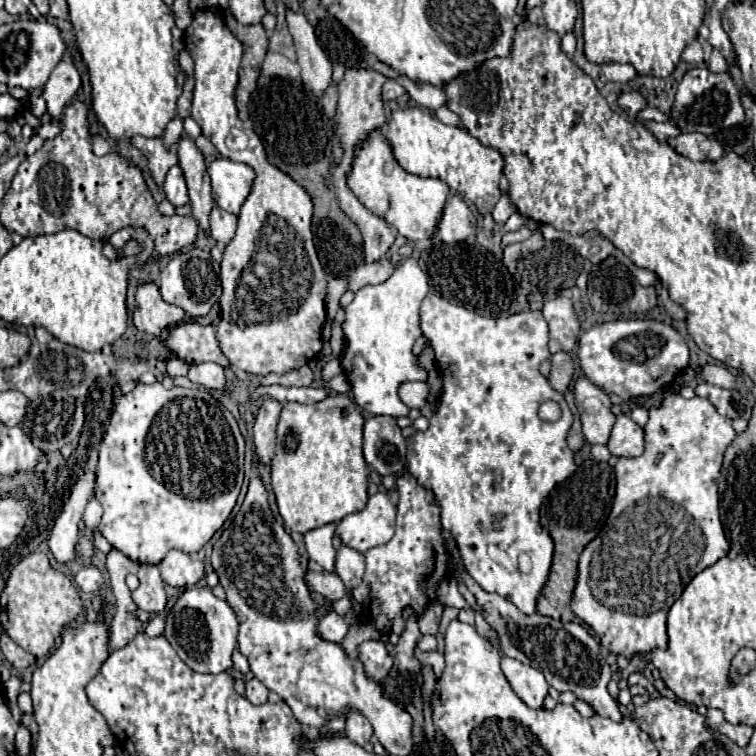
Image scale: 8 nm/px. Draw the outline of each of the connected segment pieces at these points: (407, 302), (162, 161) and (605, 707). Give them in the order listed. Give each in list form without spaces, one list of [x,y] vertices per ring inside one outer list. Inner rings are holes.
[[[414,258],[402,260],[384,284],[360,288],[354,294],[352,304],[346,308],[346,320],[342,324],[346,336],[342,368],[352,384],[354,402],[364,408],[364,412],[398,418],[408,416],[410,412],[410,408],[398,398],[400,384],[416,379],[426,381],[428,376],[428,372],[418,365],[418,357],[412,354],[412,346],[416,338],[422,336],[418,308],[430,286],[426,272]],[[390,282],[398,282],[398,288],[390,288]],[[376,304],[380,304],[380,314],[376,312]]]
[[[134,136],[132,144],[138,150],[142,150],[142,154],[146,156],[148,170],[150,170],[150,176],[156,182],[156,186],[162,186],[170,166],[174,166],[178,162],[174,150],[166,150],[160,138],[140,138],[140,136]]]
[[[460,570],[460,572],[456,572],[456,576],[458,576],[458,574],[460,574],[460,580],[466,582],[468,590],[474,594],[476,602],[480,604],[484,620],[488,620],[488,626],[496,632],[496,636],[498,636],[498,638],[496,638],[496,642],[498,642],[496,646],[498,646],[498,650],[500,650],[504,656],[514,658],[514,660],[520,660],[522,664],[528,664],[528,666],[532,666],[532,668],[540,668],[540,670],[544,672],[544,678],[548,680],[548,684],[550,684],[552,688],[556,688],[558,692],[574,692],[580,700],[584,700],[586,704],[590,704],[598,716],[606,716],[606,718],[612,718],[612,720],[616,720],[616,722],[622,718],[622,714],[620,714],[620,710],[618,710],[618,702],[616,702],[616,700],[608,694],[608,690],[606,690],[606,684],[610,682],[612,676],[610,676],[608,662],[604,660],[604,656],[602,656],[602,652],[600,652],[600,644],[598,644],[580,624],[574,624],[574,622],[564,624],[564,622],[552,620],[552,618],[542,616],[542,614],[526,616],[526,614],[522,614],[512,602],[508,602],[506,598],[502,598],[502,596],[498,596],[498,594],[484,592],[484,590],[468,576],[468,572]]]

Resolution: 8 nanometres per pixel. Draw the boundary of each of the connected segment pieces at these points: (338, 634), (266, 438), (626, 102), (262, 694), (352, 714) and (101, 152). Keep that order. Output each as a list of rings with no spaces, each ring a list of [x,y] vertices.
[[[350,610],[346,616],[340,616],[340,614],[336,614],[336,612],[326,614],[326,616],[320,618],[320,624],[318,624],[316,630],[320,632],[320,636],[324,636],[324,640],[340,642],[340,640],[346,636],[350,624],[356,622],[356,616],[358,616],[358,614],[356,614],[354,610]]]
[[[268,398],[256,416],[254,422],[254,446],[256,446],[256,456],[258,456],[258,466],[270,464],[274,456],[274,440],[276,440],[276,424],[280,416],[282,404]]]
[[[624,92],[624,94],[618,98],[618,104],[620,104],[620,108],[622,108],[628,116],[638,116],[638,112],[648,106],[646,98],[644,98],[640,92]]]
[[[252,678],[250,682],[246,682],[246,698],[252,704],[264,704],[268,700],[268,688],[260,680]]]
[[[350,710],[346,714],[346,736],[354,744],[364,746],[370,740],[370,736],[372,736],[372,724],[370,724],[370,720],[362,712]]]
[[[92,135],[91,143],[92,143],[93,152],[97,156],[104,156],[111,152],[111,146],[109,144],[109,141],[101,136]]]

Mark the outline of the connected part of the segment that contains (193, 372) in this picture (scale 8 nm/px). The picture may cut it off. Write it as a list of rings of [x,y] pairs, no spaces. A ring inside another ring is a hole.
[[[204,362],[204,364],[192,364],[188,378],[208,390],[218,390],[226,386],[226,378],[224,378],[224,368],[212,362]]]

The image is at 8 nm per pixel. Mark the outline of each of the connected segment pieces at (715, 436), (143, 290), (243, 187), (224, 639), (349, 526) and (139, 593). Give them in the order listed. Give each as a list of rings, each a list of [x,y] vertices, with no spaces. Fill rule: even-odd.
[[[672,394],[670,398],[666,398],[662,402],[660,408],[652,408],[650,410],[650,420],[644,426],[644,432],[646,432],[646,450],[644,450],[644,454],[640,458],[620,458],[616,468],[614,468],[616,470],[616,498],[614,498],[614,506],[612,506],[612,512],[610,512],[608,520],[606,520],[606,526],[600,532],[600,536],[596,538],[596,542],[592,542],[580,556],[578,582],[576,582],[576,590],[574,590],[574,598],[572,598],[574,614],[580,620],[584,620],[596,632],[596,636],[600,638],[600,644],[606,646],[610,652],[614,652],[618,656],[626,656],[626,658],[632,658],[634,654],[650,652],[652,648],[666,648],[666,642],[668,642],[668,638],[666,638],[666,614],[668,614],[670,606],[676,602],[676,598],[682,594],[684,586],[698,572],[702,572],[704,568],[716,564],[730,550],[730,544],[728,544],[728,540],[724,536],[724,530],[722,530],[722,524],[720,524],[720,514],[718,514],[718,486],[716,486],[716,478],[720,478],[724,450],[736,438],[736,432],[732,428],[732,420],[726,418],[726,416],[720,416],[716,412],[716,408],[708,400],[704,400],[704,398],[694,396],[692,400],[686,400],[680,394]],[[666,530],[672,530],[672,538],[670,538],[672,546],[670,548],[668,548],[668,544],[662,538],[662,534]],[[594,558],[600,558],[600,564],[594,564],[592,562]]]
[[[144,284],[138,288],[134,326],[140,332],[160,338],[160,334],[166,328],[176,326],[182,320],[182,316],[184,316],[184,310],[178,306],[166,304],[154,284]]]
[[[218,158],[208,166],[208,174],[212,178],[212,194],[216,204],[238,216],[248,192],[252,192],[256,178],[252,168],[228,158]]]
[[[188,588],[166,616],[164,636],[192,670],[220,674],[232,668],[232,652],[236,650],[238,640],[238,620],[234,610],[224,600],[218,600],[210,588]]]
[[[378,492],[368,498],[364,510],[340,520],[336,534],[342,544],[364,554],[374,546],[386,544],[394,536],[394,522],[396,506],[390,502],[386,492]]]
[[[142,564],[138,578],[140,578],[140,586],[132,592],[132,600],[138,604],[140,610],[146,610],[150,614],[164,614],[166,590],[158,566]]]

